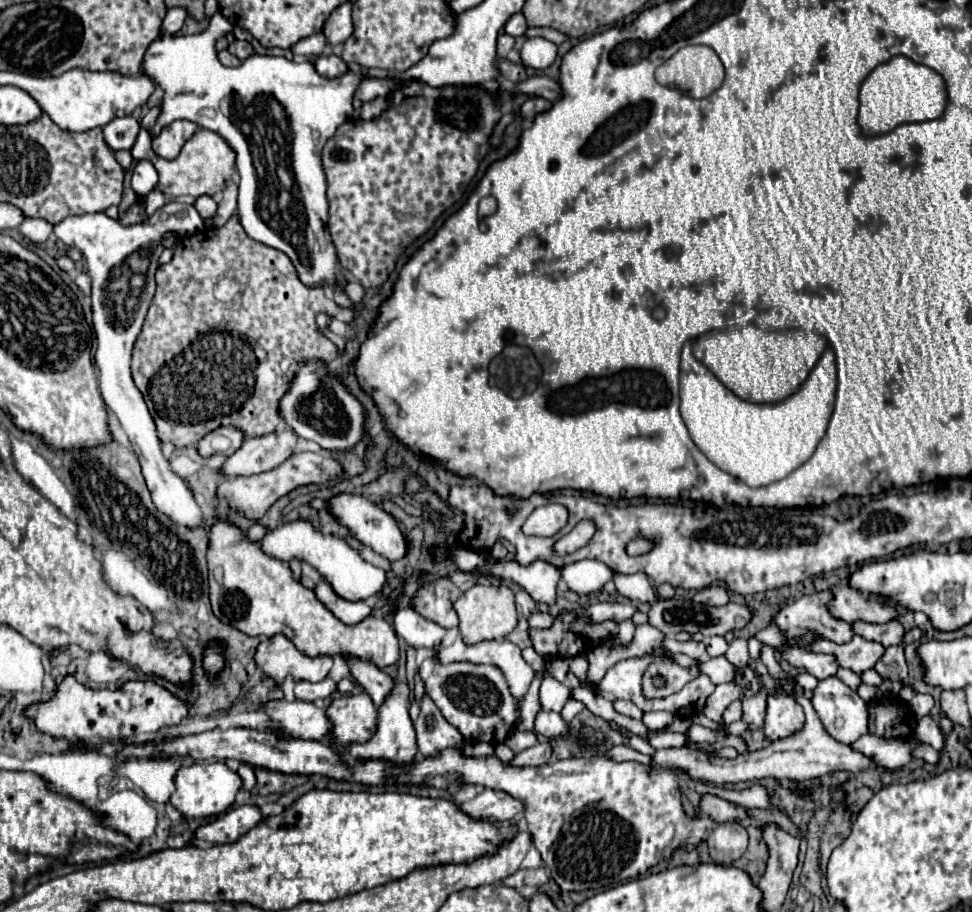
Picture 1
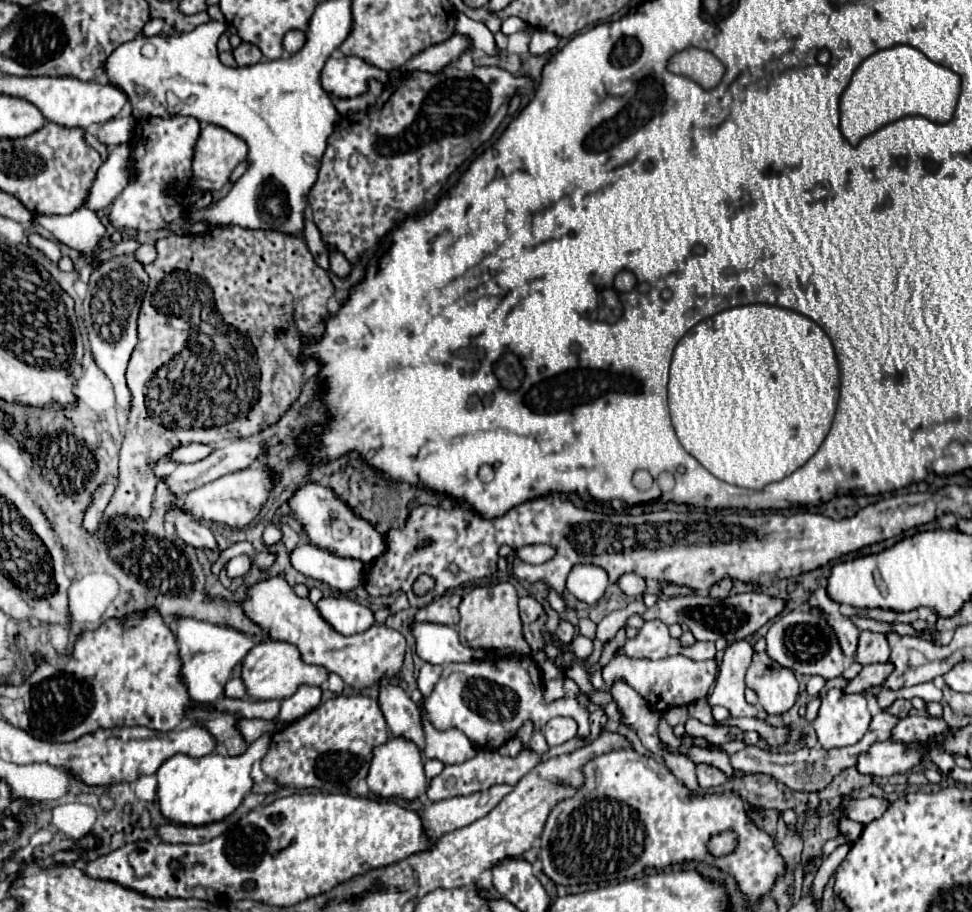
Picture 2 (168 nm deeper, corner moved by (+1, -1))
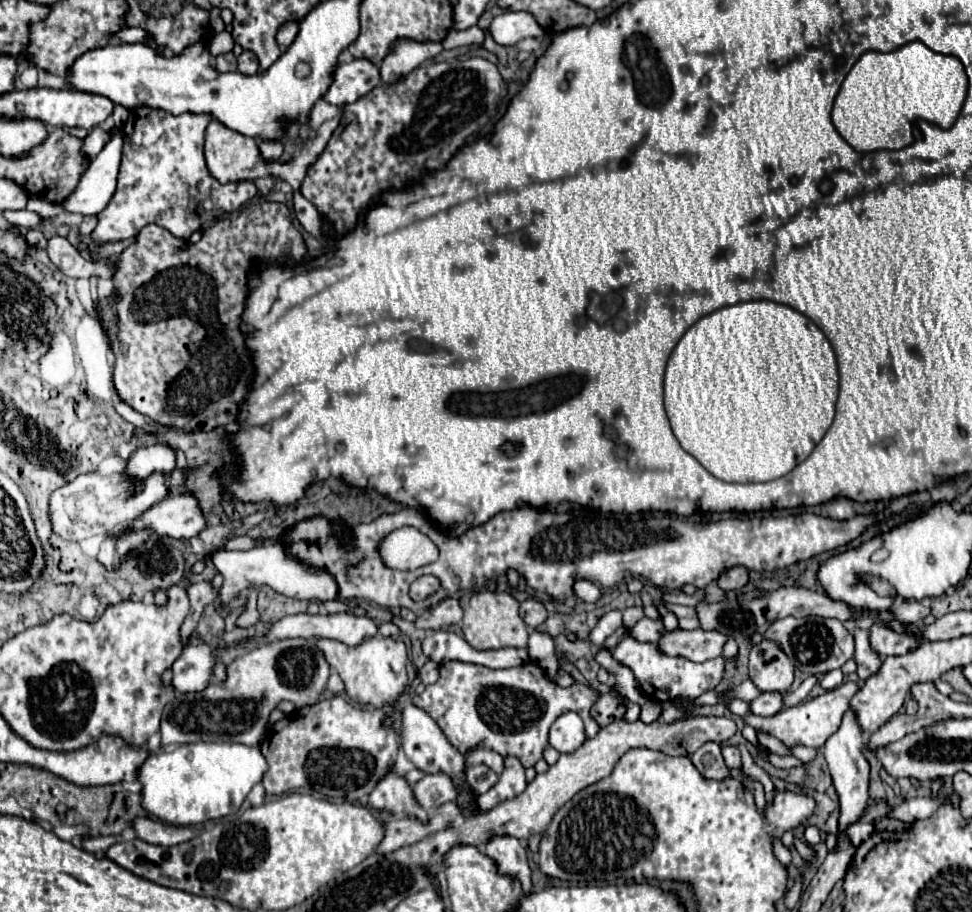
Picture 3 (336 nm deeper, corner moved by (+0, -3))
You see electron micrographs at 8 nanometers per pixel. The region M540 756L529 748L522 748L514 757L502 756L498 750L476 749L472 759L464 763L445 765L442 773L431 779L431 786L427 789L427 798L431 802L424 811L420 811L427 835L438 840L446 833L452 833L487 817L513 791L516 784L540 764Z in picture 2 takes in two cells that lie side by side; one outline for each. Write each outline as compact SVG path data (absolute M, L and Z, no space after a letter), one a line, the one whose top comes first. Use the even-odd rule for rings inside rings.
M529 748L521 749L516 756L502 756L498 750L476 749L475 757L464 763L445 765L440 775L432 778L431 786L427 789L428 800L431 802L451 799L455 796L471 795L477 791L486 791L494 785L511 785L515 788L519 781L532 772L542 761L539 753Z
M500 784L471 795L430 802L424 811L420 811L424 829L430 838L438 840L446 833L452 833L482 817L487 817L488 813L512 791L511 785Z

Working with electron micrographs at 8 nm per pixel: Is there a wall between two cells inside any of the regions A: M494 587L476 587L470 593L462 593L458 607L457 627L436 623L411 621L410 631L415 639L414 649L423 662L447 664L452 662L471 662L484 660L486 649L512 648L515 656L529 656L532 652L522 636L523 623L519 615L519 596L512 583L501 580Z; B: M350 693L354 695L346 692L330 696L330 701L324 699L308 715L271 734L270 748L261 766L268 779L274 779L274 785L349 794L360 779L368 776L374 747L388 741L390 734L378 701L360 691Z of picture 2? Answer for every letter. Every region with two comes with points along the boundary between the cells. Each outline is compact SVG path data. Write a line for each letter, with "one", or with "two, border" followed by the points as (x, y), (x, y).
A: two, border (456, 627), (458, 639), (463, 644), (484, 651)
B: one

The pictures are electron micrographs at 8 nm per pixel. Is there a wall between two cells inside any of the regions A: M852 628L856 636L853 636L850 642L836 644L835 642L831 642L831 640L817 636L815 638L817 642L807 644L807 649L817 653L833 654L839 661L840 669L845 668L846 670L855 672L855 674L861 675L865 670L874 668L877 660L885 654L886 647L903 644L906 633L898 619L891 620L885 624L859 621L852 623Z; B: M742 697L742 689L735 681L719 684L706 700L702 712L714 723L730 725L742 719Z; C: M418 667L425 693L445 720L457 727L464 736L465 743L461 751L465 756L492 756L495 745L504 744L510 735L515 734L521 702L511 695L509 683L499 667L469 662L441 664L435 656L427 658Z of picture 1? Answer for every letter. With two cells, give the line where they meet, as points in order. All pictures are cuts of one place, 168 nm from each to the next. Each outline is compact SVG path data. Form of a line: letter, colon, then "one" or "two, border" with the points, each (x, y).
A: two, border (856, 635), (879, 641), (885, 647)
B: two, border (740, 698), (735, 699), (724, 710), (721, 717), (722, 721)
C: two, border (465, 742), (484, 741), (494, 745)

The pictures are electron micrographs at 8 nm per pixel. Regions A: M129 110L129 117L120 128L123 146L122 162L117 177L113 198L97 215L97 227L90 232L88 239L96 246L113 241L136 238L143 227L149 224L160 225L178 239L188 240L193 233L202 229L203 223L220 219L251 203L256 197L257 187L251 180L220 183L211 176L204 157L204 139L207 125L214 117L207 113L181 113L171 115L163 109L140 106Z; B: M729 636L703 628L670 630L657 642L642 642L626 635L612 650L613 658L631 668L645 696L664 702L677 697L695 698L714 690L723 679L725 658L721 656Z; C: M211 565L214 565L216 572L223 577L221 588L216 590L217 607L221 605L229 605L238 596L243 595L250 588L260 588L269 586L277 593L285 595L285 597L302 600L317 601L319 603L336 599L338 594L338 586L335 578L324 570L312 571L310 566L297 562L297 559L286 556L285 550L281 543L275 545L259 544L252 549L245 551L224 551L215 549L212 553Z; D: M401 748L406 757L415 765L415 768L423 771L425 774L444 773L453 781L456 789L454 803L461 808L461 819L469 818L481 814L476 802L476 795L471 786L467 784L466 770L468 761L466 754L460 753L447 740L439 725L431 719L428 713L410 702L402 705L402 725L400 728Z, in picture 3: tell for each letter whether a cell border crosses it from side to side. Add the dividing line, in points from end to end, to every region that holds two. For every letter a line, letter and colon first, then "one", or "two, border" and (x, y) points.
A: one
B: two, border (656, 642), (667, 654), (685, 656), (698, 662), (720, 656)
C: one
D: one

